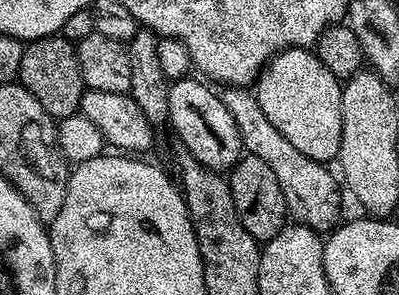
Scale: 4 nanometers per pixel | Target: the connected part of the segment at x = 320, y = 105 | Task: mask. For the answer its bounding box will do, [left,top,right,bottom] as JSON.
[256,47,342,164]

